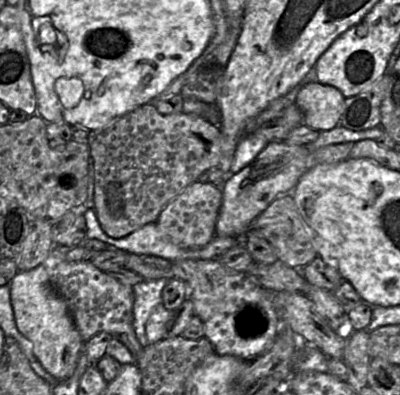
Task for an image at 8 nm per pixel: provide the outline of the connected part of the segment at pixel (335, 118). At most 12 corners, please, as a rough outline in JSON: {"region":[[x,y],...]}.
{"region":[[311,81],[295,104],[319,132],[340,125],[346,97]]}

